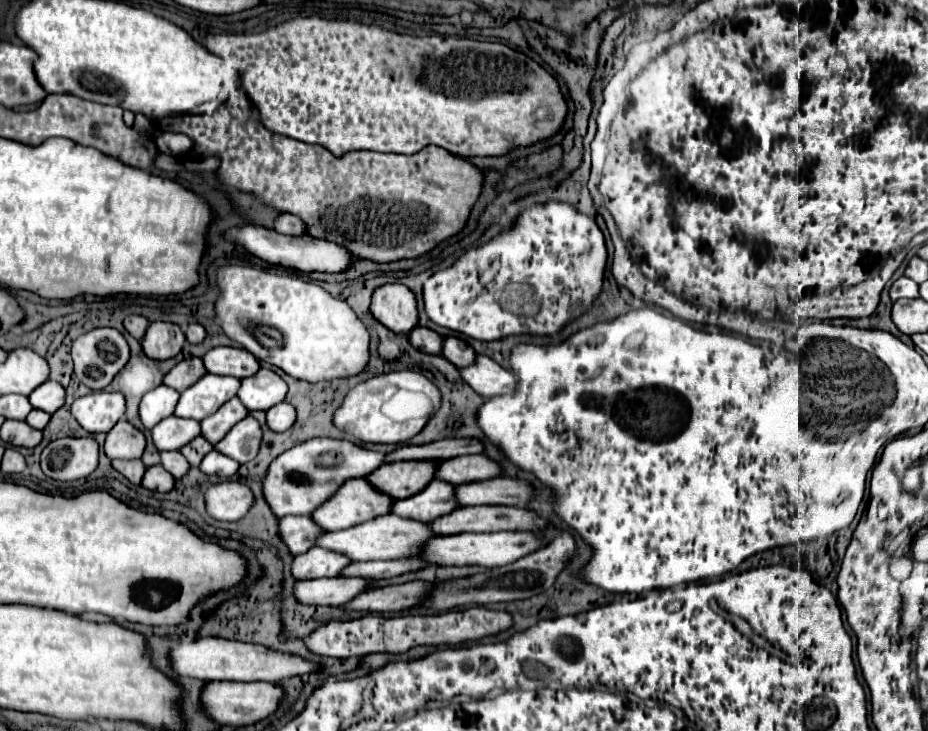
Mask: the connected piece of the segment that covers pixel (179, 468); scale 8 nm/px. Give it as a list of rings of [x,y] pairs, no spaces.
[[[164,451],[160,457],[162,457],[162,465],[168,467],[168,471],[176,479],[182,479],[190,471],[190,465],[188,465],[188,461],[184,459],[184,455],[180,451]]]

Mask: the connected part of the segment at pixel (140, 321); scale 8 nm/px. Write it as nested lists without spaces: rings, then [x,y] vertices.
[[[130,315],[130,317],[124,319],[126,331],[128,331],[134,339],[138,339],[138,341],[142,341],[148,325],[150,325],[150,321],[148,321],[146,317],[140,317],[140,315]]]

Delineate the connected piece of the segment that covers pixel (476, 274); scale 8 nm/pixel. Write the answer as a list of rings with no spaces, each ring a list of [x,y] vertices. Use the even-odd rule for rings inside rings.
[[[550,201],[546,205],[526,209],[510,231],[498,235],[484,247],[466,251],[456,261],[456,265],[432,275],[424,283],[426,313],[434,323],[480,341],[500,341],[510,335],[550,335],[552,337],[570,323],[572,305],[582,301],[584,309],[588,309],[598,299],[602,291],[606,259],[608,259],[608,251],[606,251],[604,235],[594,223],[594,219],[578,213],[570,203]],[[508,283],[522,285],[520,313],[504,311],[496,301],[496,293],[504,289]]]

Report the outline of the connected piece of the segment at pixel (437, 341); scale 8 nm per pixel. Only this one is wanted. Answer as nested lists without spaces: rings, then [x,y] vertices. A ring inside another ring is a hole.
[[[416,327],[416,329],[410,333],[410,343],[412,343],[412,347],[416,347],[418,351],[424,351],[424,353],[428,353],[428,355],[442,355],[444,337],[438,335],[436,331],[432,331],[432,329]]]

